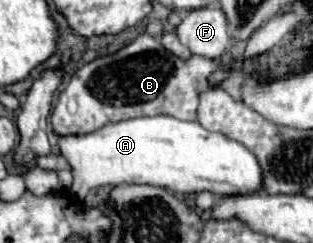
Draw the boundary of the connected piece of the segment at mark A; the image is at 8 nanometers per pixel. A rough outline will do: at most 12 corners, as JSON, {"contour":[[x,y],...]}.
{"contour":[[173,116],[61,136],[71,196],[149,184],[257,194],[241,142]]}

